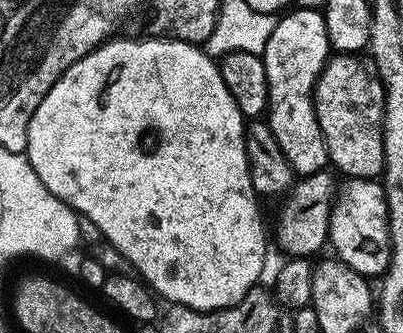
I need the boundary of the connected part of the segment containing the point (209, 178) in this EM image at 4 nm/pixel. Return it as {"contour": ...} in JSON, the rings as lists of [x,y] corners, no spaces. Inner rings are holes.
{"contour":[[[164,36],[152,37],[153,38],[145,38],[142,42],[136,42],[133,38],[118,37],[116,40],[110,40],[98,46],[96,50],[92,50],[87,56],[83,56],[83,60],[71,64],[71,68],[67,68],[67,72],[62,74],[60,80],[53,85],[51,92],[47,92],[47,96],[43,96],[43,104],[39,104],[39,108],[35,108],[35,116],[31,116],[31,124],[27,128],[27,148],[25,149],[25,154],[27,155],[29,169],[37,174],[39,180],[43,180],[45,187],[47,187],[56,198],[63,200],[72,210],[77,211],[78,215],[91,220],[92,223],[99,228],[99,231],[102,232],[104,241],[122,253],[123,256],[134,265],[138,275],[140,275],[162,299],[164,299],[163,297],[166,298],[166,303],[176,304],[178,306],[189,306],[192,310],[222,310],[228,306],[239,304],[239,300],[243,300],[243,296],[247,296],[247,292],[254,289],[254,287],[260,283],[257,281],[260,280],[261,273],[265,270],[265,226],[261,223],[261,206],[257,203],[257,201],[259,201],[259,195],[256,188],[251,184],[249,161],[247,160],[247,152],[245,151],[245,128],[247,120],[242,116],[241,110],[235,104],[231,92],[227,92],[227,84],[223,84],[220,65],[218,65],[216,61],[212,62],[212,60],[201,51],[204,49],[202,49],[200,45],[192,42],[178,42]]]}

